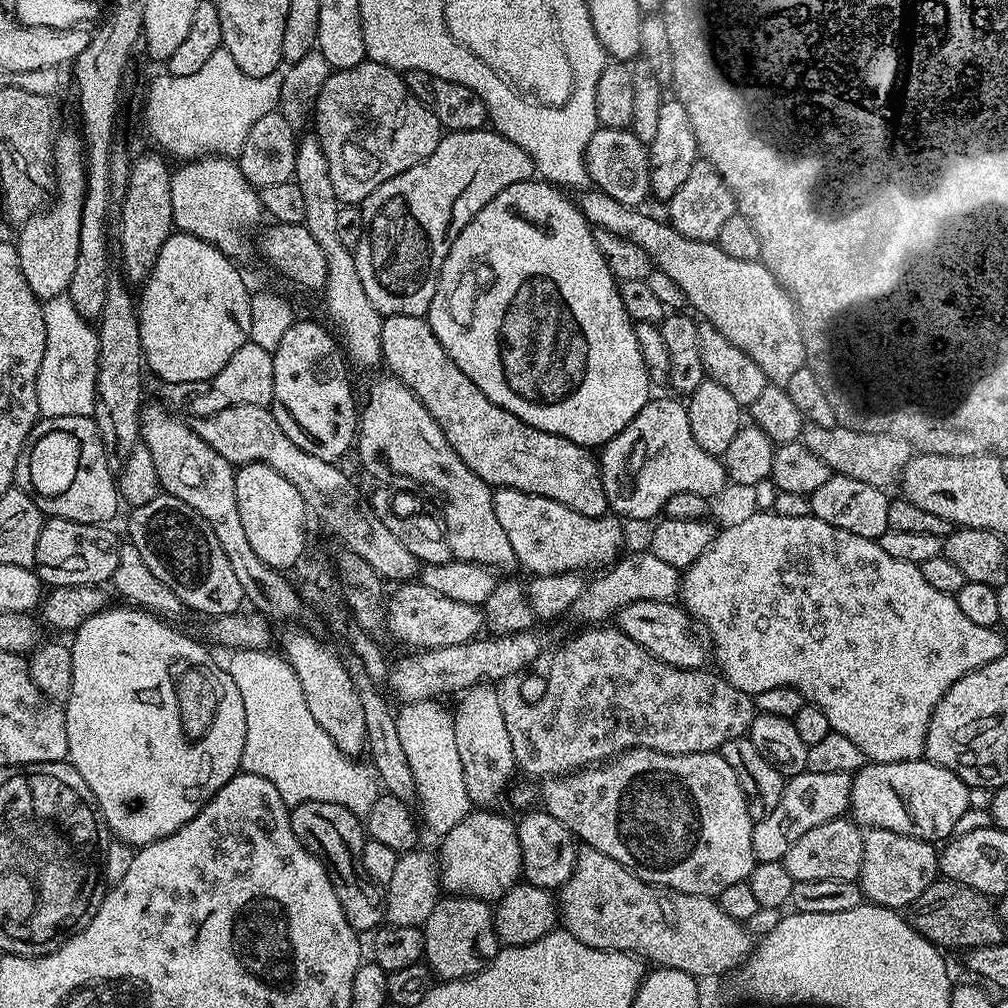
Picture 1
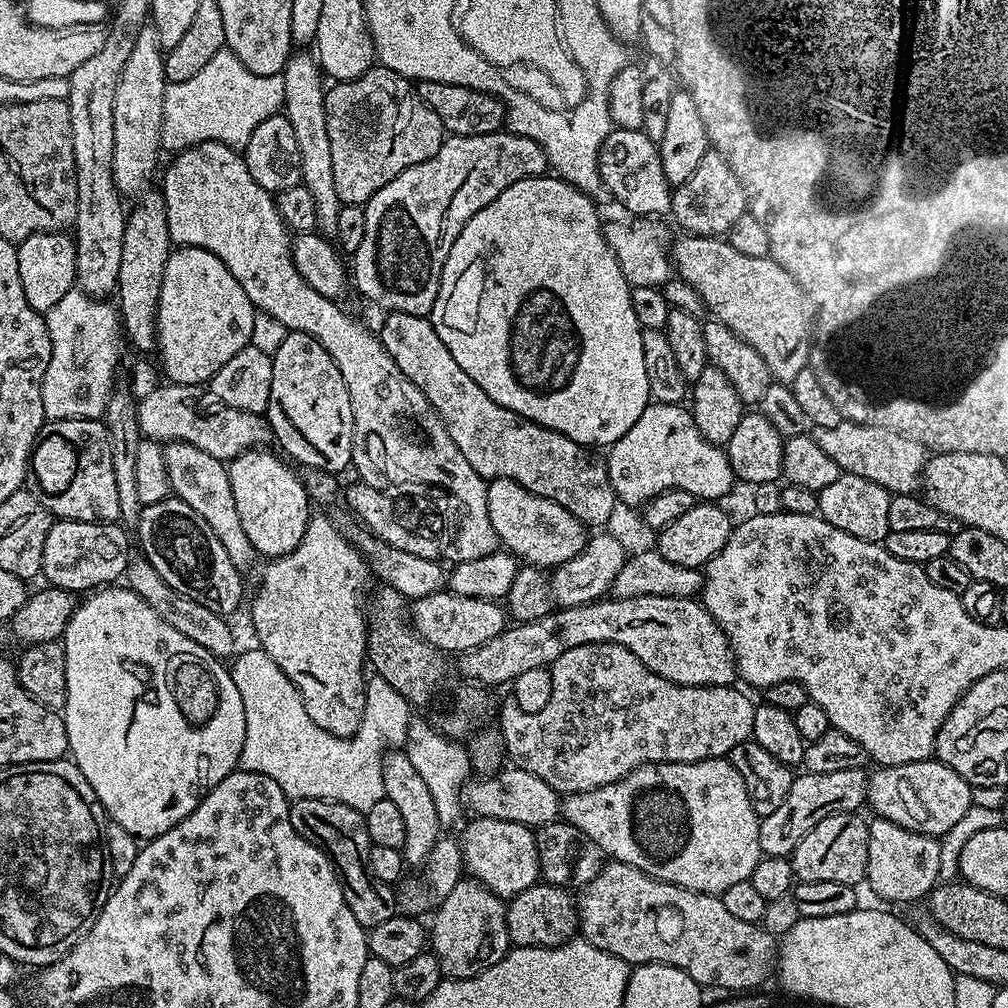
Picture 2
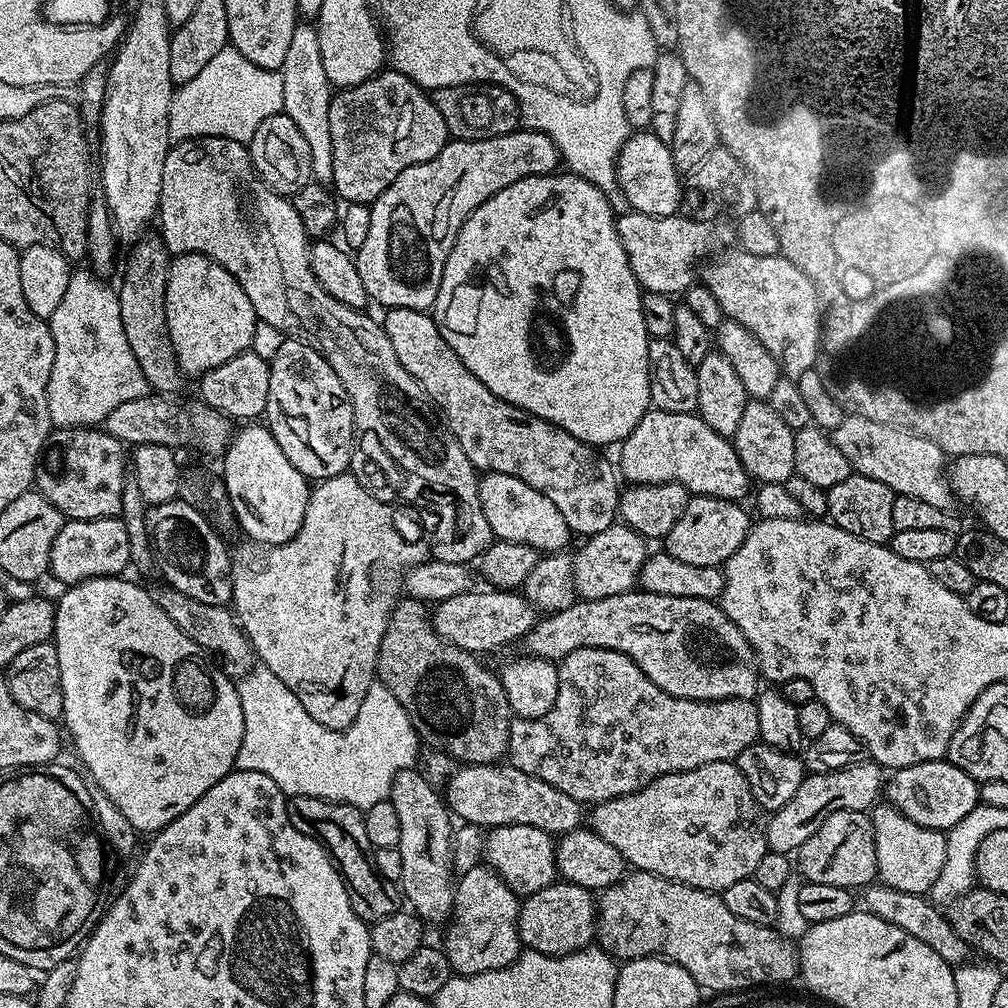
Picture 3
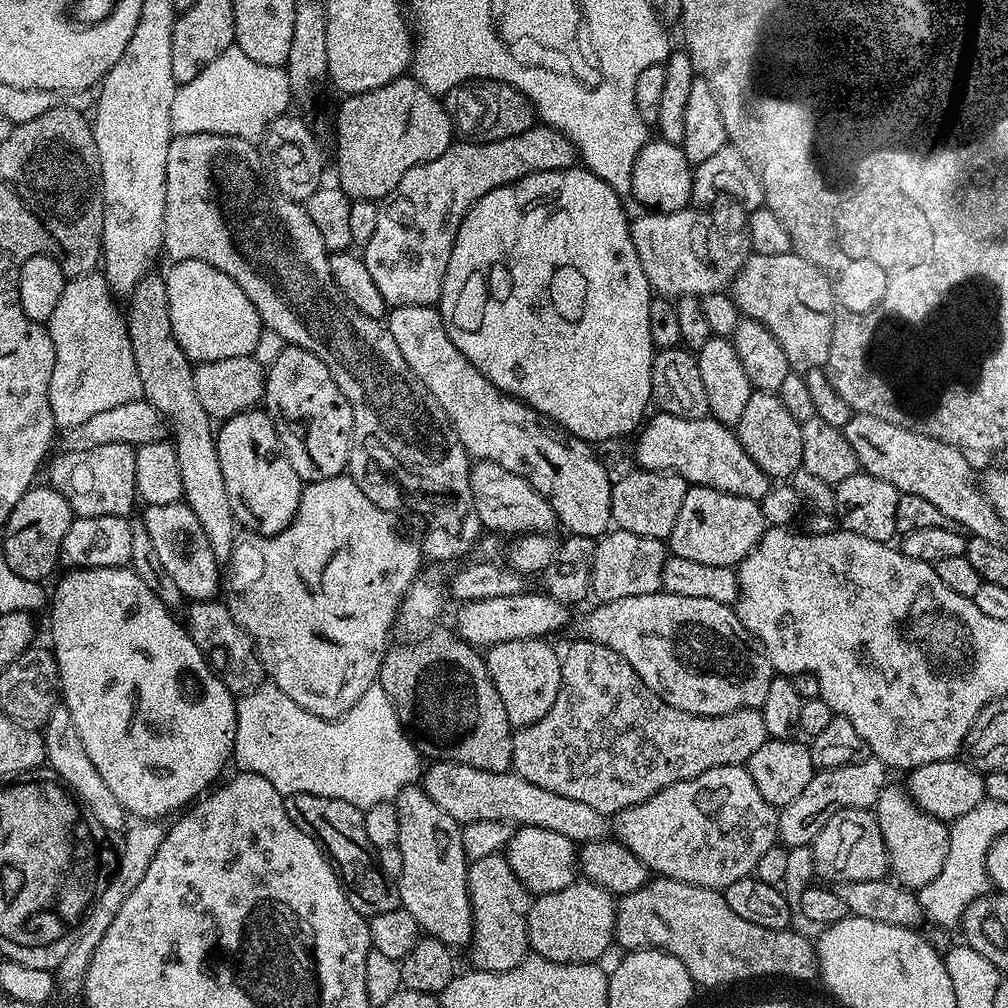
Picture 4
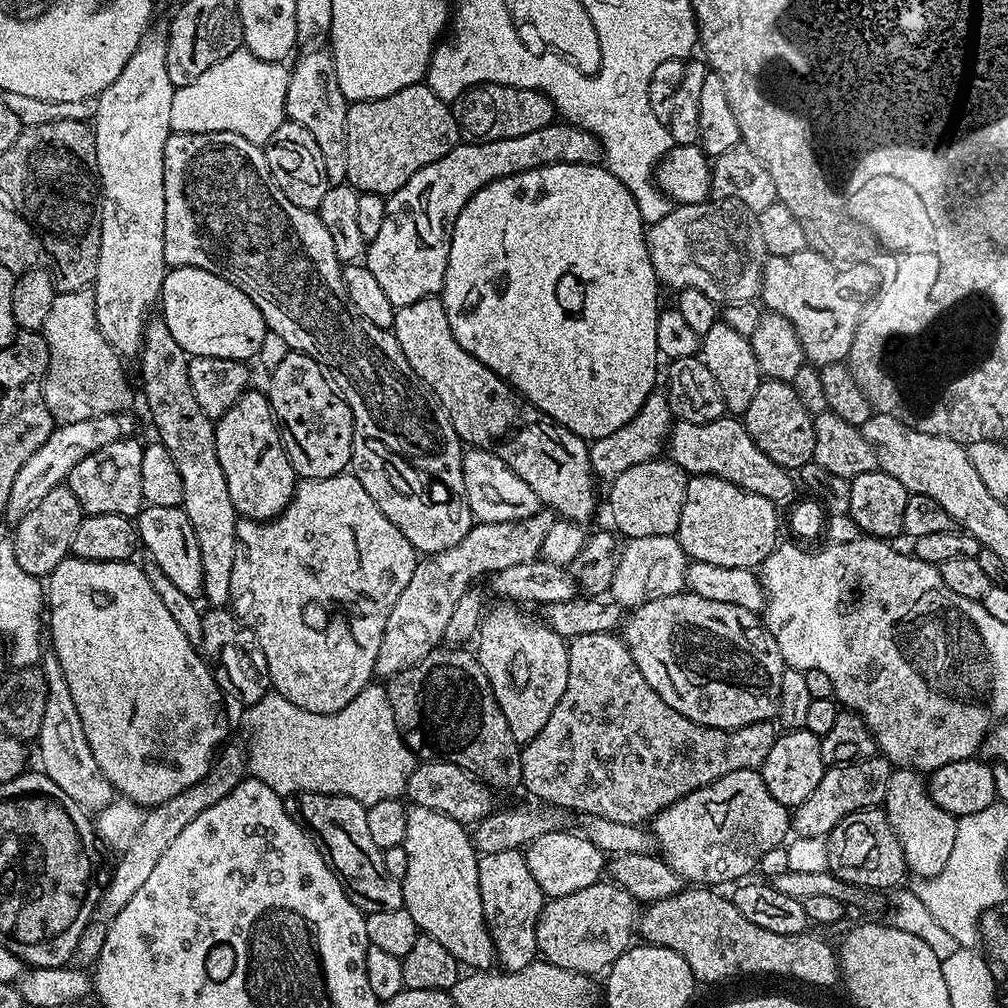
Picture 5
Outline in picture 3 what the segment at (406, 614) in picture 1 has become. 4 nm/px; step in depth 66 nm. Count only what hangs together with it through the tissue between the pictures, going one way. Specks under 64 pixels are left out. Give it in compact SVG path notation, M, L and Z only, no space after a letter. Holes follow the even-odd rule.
M473 590L454 594L454 598L439 601L431 609L432 628L446 642L473 654L485 654L495 648L523 641L528 631L535 626L538 613L531 602L516 590Z

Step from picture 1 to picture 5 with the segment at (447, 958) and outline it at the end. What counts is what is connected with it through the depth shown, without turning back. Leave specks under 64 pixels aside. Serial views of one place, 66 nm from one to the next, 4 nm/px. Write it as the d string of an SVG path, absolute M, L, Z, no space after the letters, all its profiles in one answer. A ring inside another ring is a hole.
M523 851L483 853L478 859L478 890L482 894L482 910L496 951L495 963L505 972L517 972L533 964L538 958L538 914L544 909L546 897L538 882L534 882L534 874L530 874Z

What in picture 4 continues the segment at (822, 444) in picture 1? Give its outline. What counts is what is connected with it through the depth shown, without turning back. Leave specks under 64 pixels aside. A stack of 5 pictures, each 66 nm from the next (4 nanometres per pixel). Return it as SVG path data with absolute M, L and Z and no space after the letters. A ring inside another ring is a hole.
M861 412L851 416L842 431L863 471L874 478L882 478L882 482L890 482L890 486L902 494L918 494L926 498L926 502L938 506L938 510L942 510L942 514L946 514L946 518L953 520L965 533L986 538L986 542L1005 543L1006 525L984 495L978 476L968 465L969 457L961 449L894 422L886 422L874 414Z

